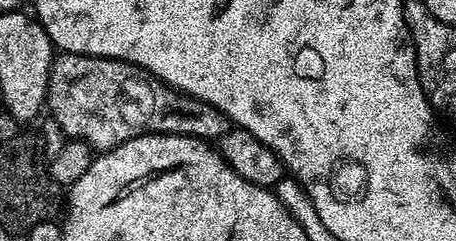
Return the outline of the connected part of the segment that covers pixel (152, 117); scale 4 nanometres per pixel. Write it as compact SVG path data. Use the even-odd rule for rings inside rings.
M61 52L60 55L54 59L53 65L51 66L51 74L49 75L47 112L49 112L48 115L56 122L60 131L64 133L68 139L81 140L98 153L108 152L110 148L119 146L131 138L143 136L151 132L174 132L177 136L195 136L198 138L208 137L207 134L210 132L210 134L213 135L213 138L217 138L220 137L223 131L223 117L220 112L211 111L208 104L205 104L201 100L194 100L192 96L187 96L184 92L177 92L169 87L168 84L164 84L159 78L152 76L147 69L140 68L134 64L128 64L122 60L112 60L111 58L103 58L102 56L76 56L73 52Z

